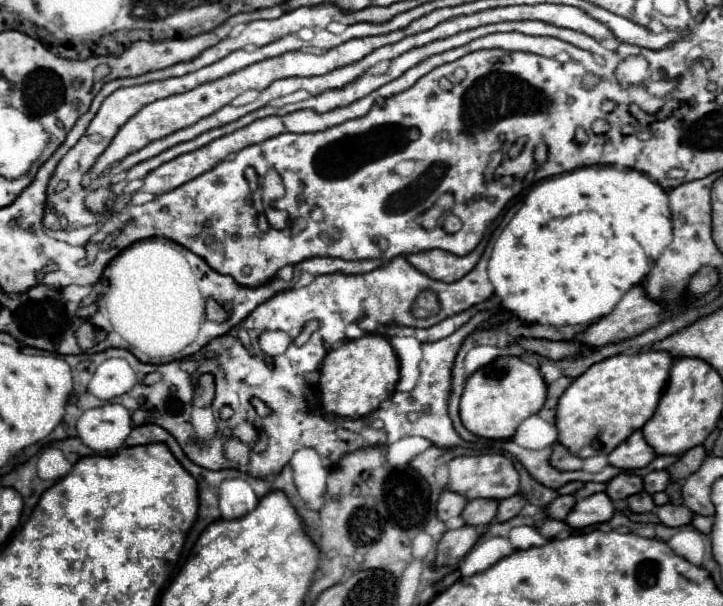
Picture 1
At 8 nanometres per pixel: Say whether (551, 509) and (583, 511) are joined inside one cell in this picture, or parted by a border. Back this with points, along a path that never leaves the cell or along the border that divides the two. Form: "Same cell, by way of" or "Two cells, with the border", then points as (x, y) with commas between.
Two cells, with the border (565, 521), (567, 515), (571, 512), (571, 509), (576, 505), (577, 499)

